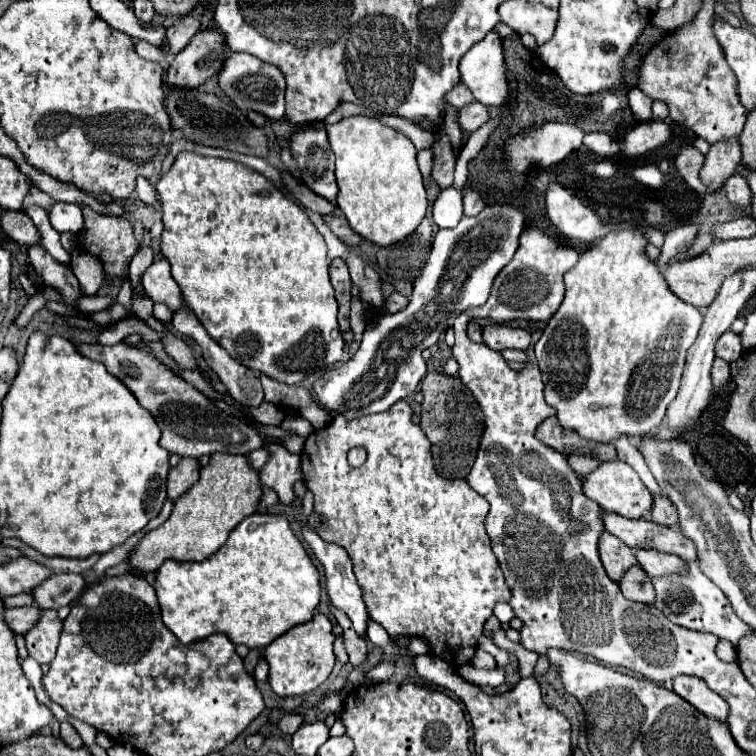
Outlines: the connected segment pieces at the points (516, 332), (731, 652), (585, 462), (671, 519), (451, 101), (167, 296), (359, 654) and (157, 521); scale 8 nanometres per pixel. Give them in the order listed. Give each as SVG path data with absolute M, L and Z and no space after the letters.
M488 324L482 328L482 336L484 344L496 352L502 352L506 348L526 350L530 344L530 334L526 330L512 328L506 324Z
M720 640L715 649L718 658L724 662L730 663L737 660L737 654L732 644L726 640Z
M572 454L572 456L568 456L568 464L582 478L584 474L590 474L594 468L598 468L600 462L596 458L590 458L590 456L576 456L576 454Z
M654 496L654 504L652 504L652 520L664 526L674 526L678 522L678 514L674 504L670 502L668 496Z
M456 84L456 86L454 86L454 88L444 96L444 102L446 102L448 106L462 108L462 106L466 106L466 104L474 102L474 98L472 98L472 94L470 94L470 92L466 92L464 84Z
M165 258L154 262L144 272L144 290L152 298L152 302L166 304L172 314L176 314L184 306L180 288L172 280L171 266Z
M328 600L328 608L330 608L332 616L338 620L338 624L344 628L344 634L342 634L342 636L344 636L344 644L346 644L346 650L348 650L348 656L350 656L350 664L352 664L352 666L364 664L366 658L368 658L364 638L360 638L360 636L356 634L356 630L354 630L354 626L352 626L352 622L348 620L348 616L346 616L342 610L338 610L330 600Z
M166 500L166 504L164 504L162 512L160 512L160 514L158 514L154 520L150 520L150 524L148 524L148 526L142 530L142 534L144 534L144 532L150 532L152 528L158 528L160 524L164 524L164 522L166 522L166 518L170 516L170 512L172 512L172 502L170 502L170 500Z

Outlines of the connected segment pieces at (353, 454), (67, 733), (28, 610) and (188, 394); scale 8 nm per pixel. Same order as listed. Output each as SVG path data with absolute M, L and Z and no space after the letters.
M353 448L348 453L348 462L353 467L360 467L364 464L367 453L363 448Z
M62 720L62 722L60 722L60 738L62 738L68 746L70 746L70 742L82 742L80 734L76 732L74 726L68 724L68 720Z
M36 604L4 610L4 620L8 628L12 628L16 634L24 634L28 628L32 628L38 622L38 616L40 616L40 608Z
M78 342L74 348L92 360L98 360L106 366L106 370L116 376L144 406L156 420L156 424L162 430L160 446L166 448L172 454L178 456L192 456L200 458L204 454L224 452L224 454L248 454L262 446L262 436L252 430L248 424L220 412L202 392L198 392L194 386L184 382L180 376L174 376L164 364L160 364L150 354L144 354L136 346L126 344L114 344L114 346L102 346L102 344L84 344Z

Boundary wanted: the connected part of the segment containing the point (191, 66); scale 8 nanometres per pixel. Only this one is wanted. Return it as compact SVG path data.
M216 30L198 32L186 48L174 56L164 82L174 88L198 88L204 80L218 74L228 54Z

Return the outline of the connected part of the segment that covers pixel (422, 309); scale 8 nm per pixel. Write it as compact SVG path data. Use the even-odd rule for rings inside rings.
M508 204L486 206L478 216L462 218L456 228L438 230L426 266L414 280L408 306L402 312L384 314L376 322L366 324L364 338L354 356L314 382L312 394L318 404L342 414L346 420L354 420L384 412L398 400L412 396L426 374L422 350L436 344L458 314L488 300L494 278L518 250L522 230L524 214Z

